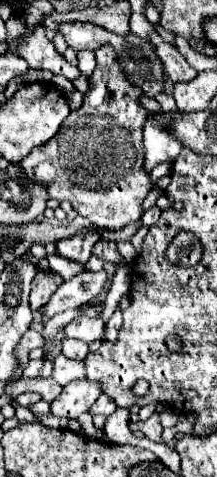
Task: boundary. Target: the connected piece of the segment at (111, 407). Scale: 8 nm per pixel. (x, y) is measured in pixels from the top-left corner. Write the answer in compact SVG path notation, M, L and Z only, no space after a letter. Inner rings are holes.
M102 394L102 396L100 396L94 404L92 404L90 414L92 414L92 416L94 416L94 414L104 414L104 416L110 416L114 410L116 410L114 400L112 400L112 398L106 398L106 394Z

